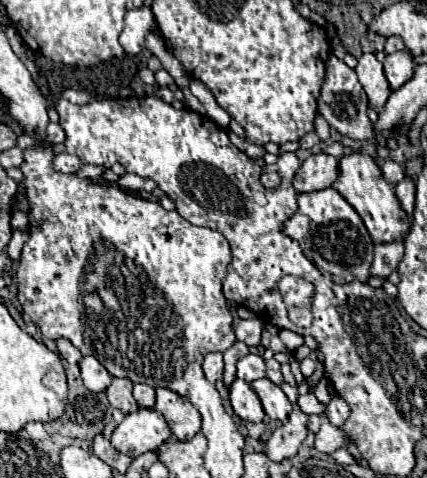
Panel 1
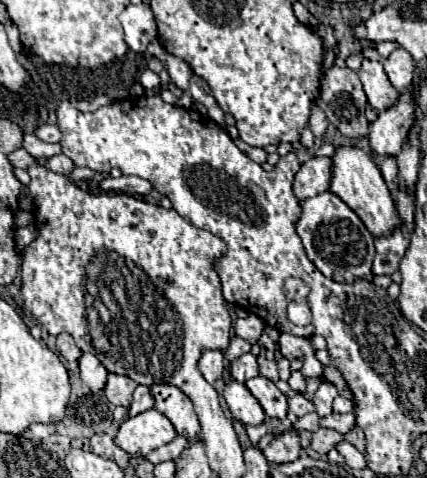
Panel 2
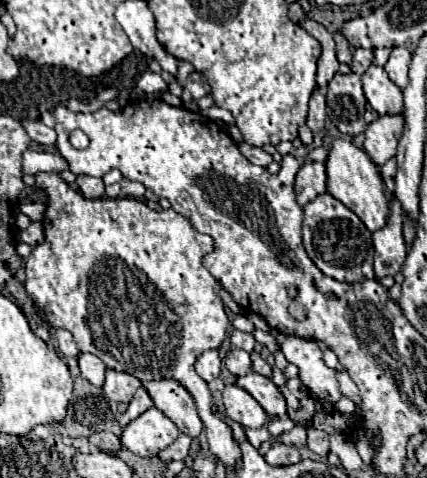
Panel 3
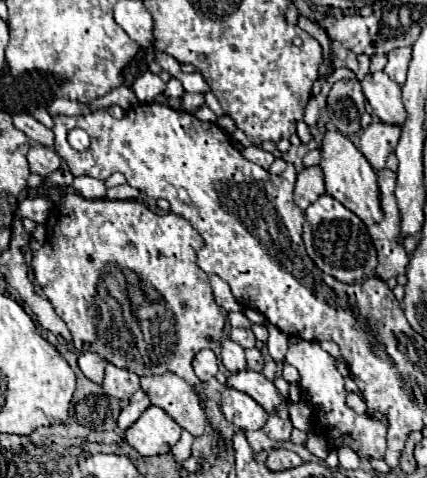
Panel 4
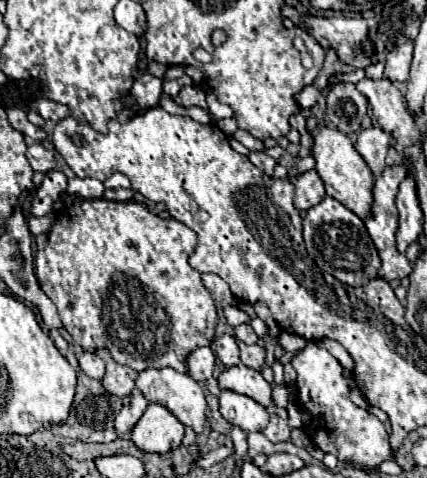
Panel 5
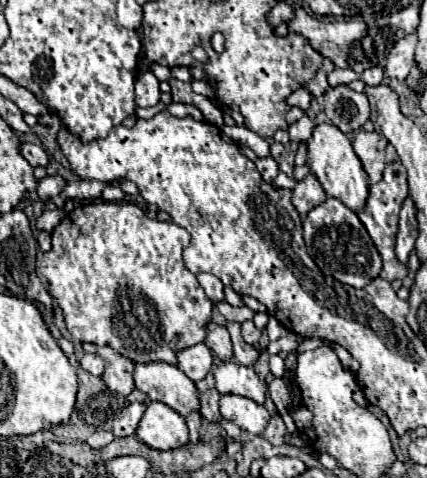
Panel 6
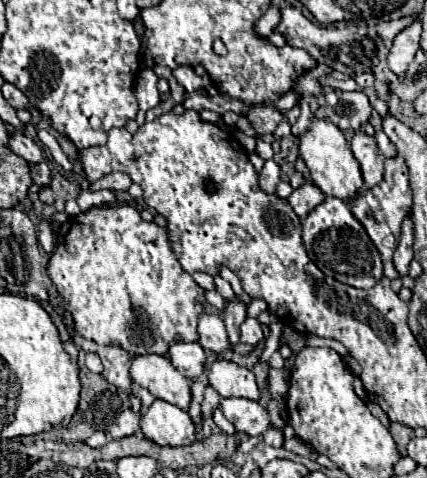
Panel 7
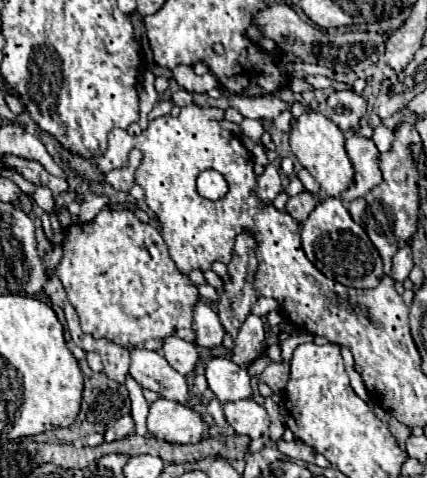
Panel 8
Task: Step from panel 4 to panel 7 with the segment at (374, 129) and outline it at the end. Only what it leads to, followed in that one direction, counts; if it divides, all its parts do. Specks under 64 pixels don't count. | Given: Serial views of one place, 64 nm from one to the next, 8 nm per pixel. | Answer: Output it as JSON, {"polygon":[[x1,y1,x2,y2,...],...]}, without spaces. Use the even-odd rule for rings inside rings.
{"polygon":[[356,132,350,146,352,146,352,152,354,152,360,168,362,168,362,176,364,176,362,192,364,192,382,180,384,156,376,144,376,138,368,136,364,132]]}

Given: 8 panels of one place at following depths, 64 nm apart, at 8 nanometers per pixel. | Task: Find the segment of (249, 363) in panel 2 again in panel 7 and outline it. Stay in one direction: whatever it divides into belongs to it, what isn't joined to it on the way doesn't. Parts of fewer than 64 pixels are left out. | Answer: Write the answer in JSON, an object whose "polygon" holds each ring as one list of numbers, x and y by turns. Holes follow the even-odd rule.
{"polygon":[[202,314,200,324,198,324,198,334,200,334,200,346,206,350,212,350,216,354,222,354,230,348,228,334,224,328,222,318,212,316,212,314]]}

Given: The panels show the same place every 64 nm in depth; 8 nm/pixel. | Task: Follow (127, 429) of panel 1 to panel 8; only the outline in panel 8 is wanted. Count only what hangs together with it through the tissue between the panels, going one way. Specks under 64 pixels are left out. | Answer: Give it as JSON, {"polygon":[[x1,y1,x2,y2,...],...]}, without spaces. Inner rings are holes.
{"polygon":[[166,398,150,404,146,428,154,438,170,444,196,444,206,432,206,424,196,410]]}

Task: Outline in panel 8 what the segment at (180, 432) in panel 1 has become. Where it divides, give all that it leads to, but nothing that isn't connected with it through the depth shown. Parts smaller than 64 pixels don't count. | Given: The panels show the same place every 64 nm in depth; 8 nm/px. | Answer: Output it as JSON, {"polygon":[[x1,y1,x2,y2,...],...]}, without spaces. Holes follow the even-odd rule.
{"polygon":[[134,350,130,376,148,390,158,392,166,400,180,404,188,402,188,384,182,374,178,374,162,354,150,350]]}

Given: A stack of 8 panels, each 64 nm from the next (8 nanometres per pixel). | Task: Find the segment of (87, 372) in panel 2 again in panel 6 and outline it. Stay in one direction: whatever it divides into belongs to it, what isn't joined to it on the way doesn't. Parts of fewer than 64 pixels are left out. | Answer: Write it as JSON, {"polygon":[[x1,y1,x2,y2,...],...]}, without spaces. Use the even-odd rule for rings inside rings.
{"polygon":[[84,354,84,358,80,360,80,366,94,376,102,376,102,372,104,372,104,360,96,354]]}

